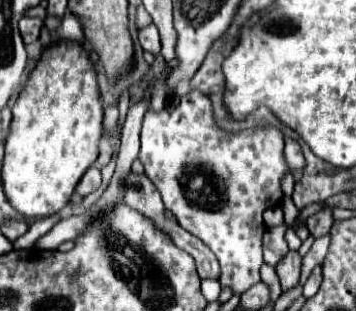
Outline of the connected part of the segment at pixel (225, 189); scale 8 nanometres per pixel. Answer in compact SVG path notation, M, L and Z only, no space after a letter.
M190 91L180 97L180 103L174 109L152 111L148 109L140 133L140 163L146 177L160 191L166 209L176 217L176 221L202 239L220 261L218 281L222 287L232 289L234 295L242 295L252 285L260 283L262 257L262 237L266 225L262 213L268 207L276 207L282 201L282 179L292 173L284 159L284 139L282 133L274 127L266 129L244 129L240 133L226 133L214 125L212 105L206 95L200 91Z

